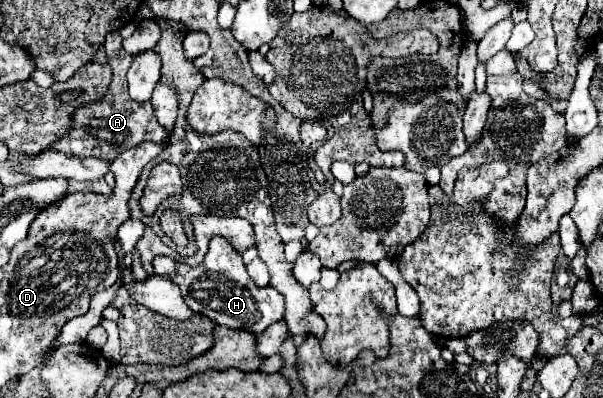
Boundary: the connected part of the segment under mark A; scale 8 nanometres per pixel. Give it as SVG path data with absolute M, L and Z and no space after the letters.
M117 31L106 35L104 48L108 64L113 69L111 87L109 87L107 95L103 95L103 99L99 99L99 103L87 103L87 107L81 107L79 111L75 111L69 133L61 141L57 141L53 145L53 149L77 155L77 157L97 157L97 159L111 163L117 159L117 155L121 151L131 149L143 141L153 141L157 145L163 145L167 141L169 133L155 119L151 103L149 101L137 103L137 101L129 99L125 73L127 73L127 67L131 65L133 57L131 57L131 53L127 55L127 51L122 47L122 41L123 38Z

